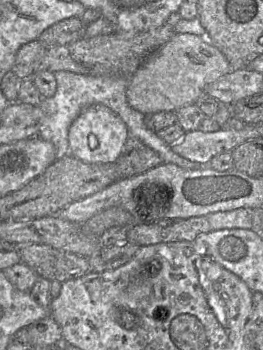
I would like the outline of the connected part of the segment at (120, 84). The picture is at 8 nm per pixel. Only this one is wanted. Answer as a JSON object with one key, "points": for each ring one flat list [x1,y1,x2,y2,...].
{"points":[[69,71,53,72,57,89,52,97,44,98,38,105,43,112,37,137,51,142,56,149,57,159,69,155,68,131,71,124,81,111,94,104,102,104,111,109,126,124,129,134,138,138,145,145,156,151,164,163,173,163,185,169,203,167,175,153,156,132,150,130,144,123,144,114,133,109,127,101,126,92,130,79,118,76,90,76]]}

